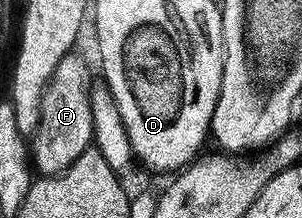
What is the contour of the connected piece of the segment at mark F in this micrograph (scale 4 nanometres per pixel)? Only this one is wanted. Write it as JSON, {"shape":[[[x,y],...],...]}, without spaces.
{"shape":[[[71,51],[62,57],[52,79],[46,85],[41,99],[41,119],[30,143],[32,163],[39,174],[51,175],[62,172],[93,144],[90,73],[91,68],[82,56]]]}

